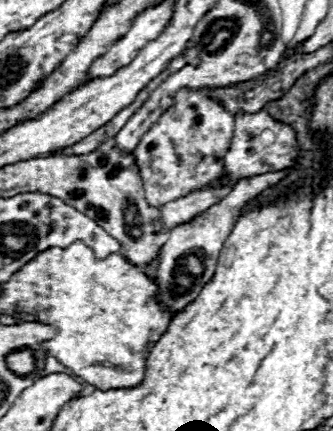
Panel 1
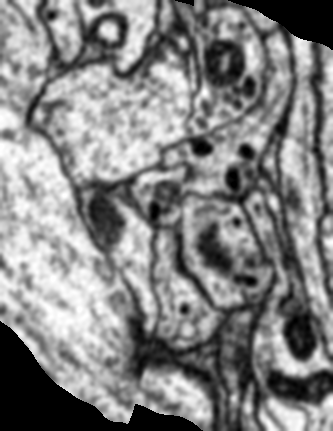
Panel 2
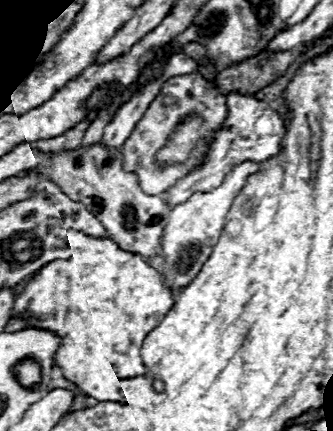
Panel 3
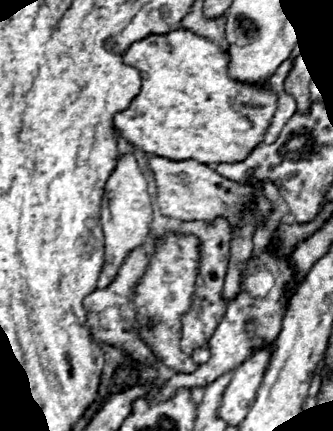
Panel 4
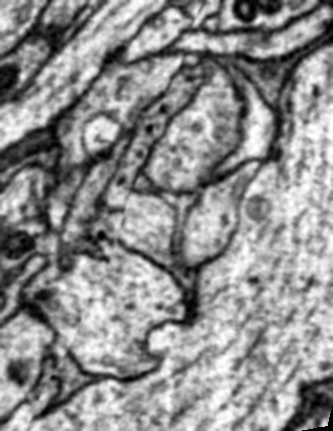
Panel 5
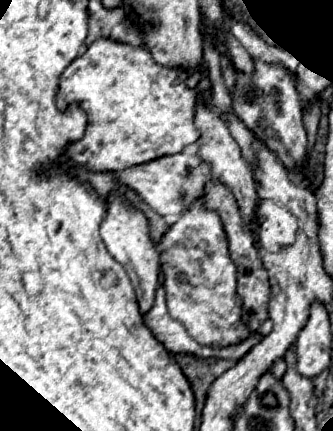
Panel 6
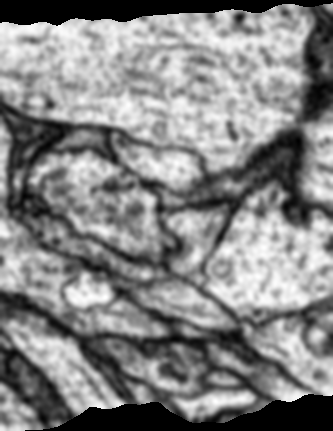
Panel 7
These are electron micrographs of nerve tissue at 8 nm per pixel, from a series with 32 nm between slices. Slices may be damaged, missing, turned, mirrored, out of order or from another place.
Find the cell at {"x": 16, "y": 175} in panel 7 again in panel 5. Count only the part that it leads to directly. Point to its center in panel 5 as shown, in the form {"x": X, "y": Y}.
{"x": 259, "y": 126}

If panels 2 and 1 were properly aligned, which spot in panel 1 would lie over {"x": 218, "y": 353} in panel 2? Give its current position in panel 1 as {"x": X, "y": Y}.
{"x": 272, "y": 99}

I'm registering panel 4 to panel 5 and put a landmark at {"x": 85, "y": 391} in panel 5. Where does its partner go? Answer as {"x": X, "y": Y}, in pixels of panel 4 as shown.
{"x": 181, "y": 11}

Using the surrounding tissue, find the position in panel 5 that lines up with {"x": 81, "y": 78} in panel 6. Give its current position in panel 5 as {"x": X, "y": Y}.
{"x": 124, "y": 361}

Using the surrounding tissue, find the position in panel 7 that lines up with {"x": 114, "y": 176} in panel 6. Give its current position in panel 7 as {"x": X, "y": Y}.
{"x": 231, "y": 205}

